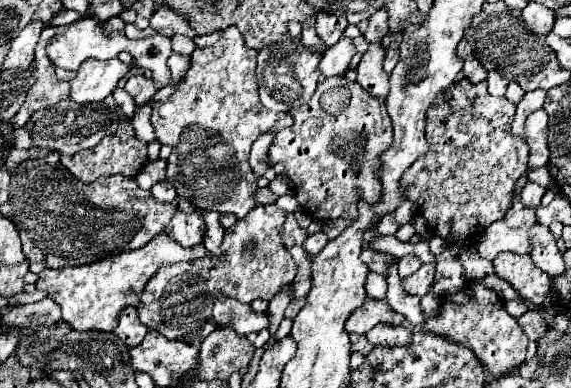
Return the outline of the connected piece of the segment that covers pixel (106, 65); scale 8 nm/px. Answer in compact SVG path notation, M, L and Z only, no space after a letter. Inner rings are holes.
M118 57L108 61L86 59L78 69L76 79L70 81L70 99L76 103L102 101L134 67L134 63L122 63Z

